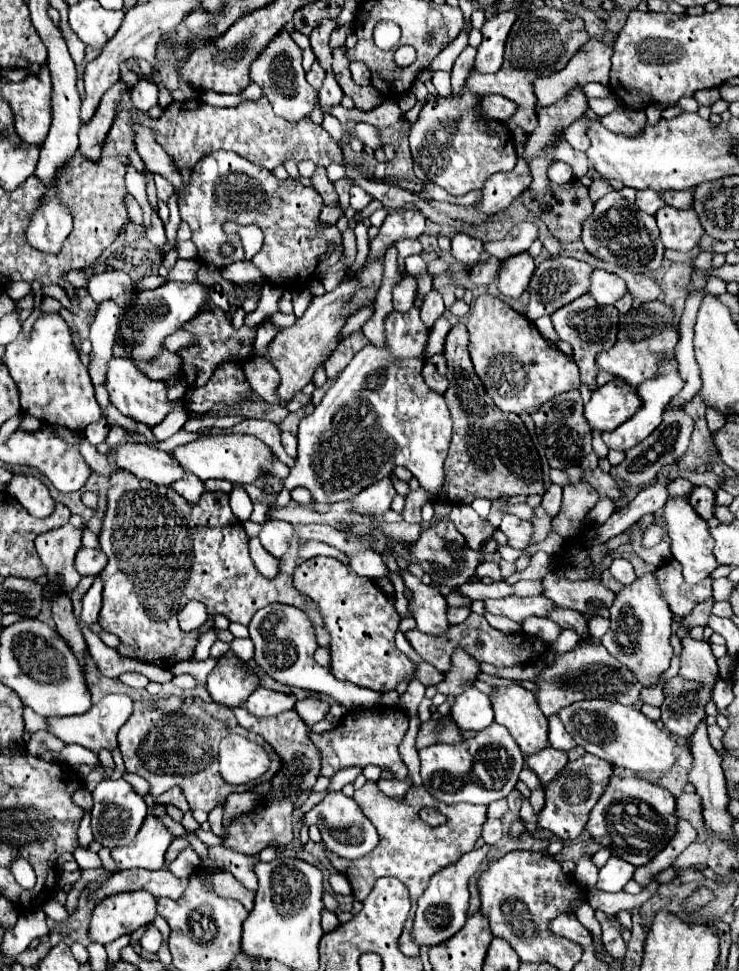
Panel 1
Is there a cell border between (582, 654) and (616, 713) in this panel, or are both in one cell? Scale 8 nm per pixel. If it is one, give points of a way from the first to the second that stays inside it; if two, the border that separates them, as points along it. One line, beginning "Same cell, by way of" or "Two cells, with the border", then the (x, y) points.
Two cells, with the border (557, 714), (567, 705), (580, 700), (606, 699), (629, 707), (634, 706)

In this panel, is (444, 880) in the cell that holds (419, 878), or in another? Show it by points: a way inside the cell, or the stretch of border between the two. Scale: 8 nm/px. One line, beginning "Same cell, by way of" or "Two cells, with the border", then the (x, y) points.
Two cells, with the border (420, 946), (416, 944), (413, 937), (418, 900), (427, 890), (431, 879), (439, 871), (456, 863), (463, 853), (468, 853), (474, 849)

